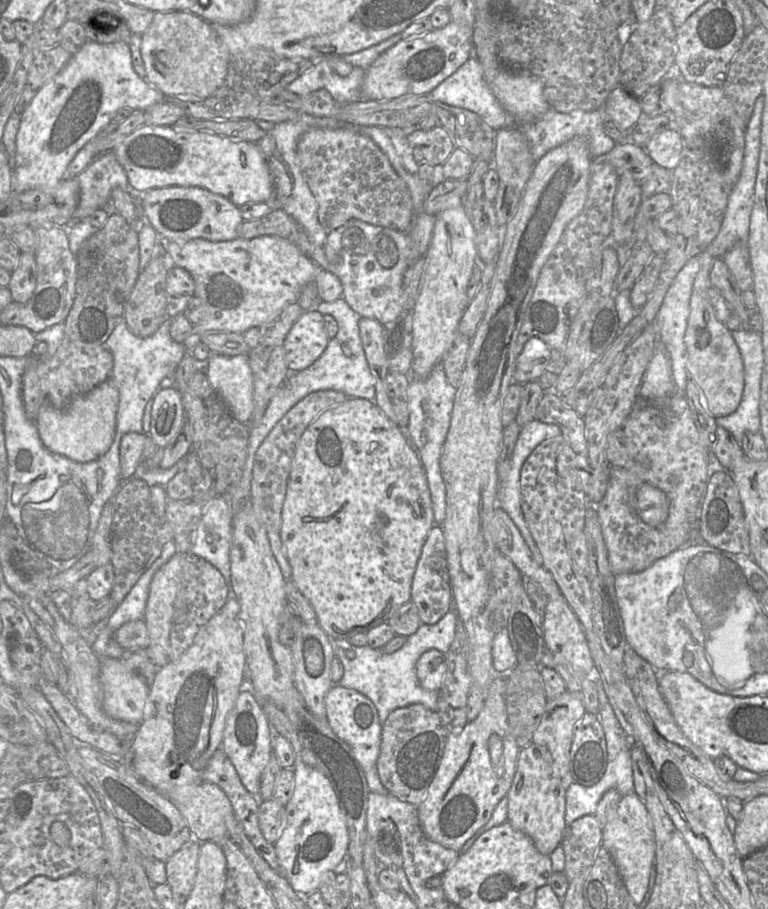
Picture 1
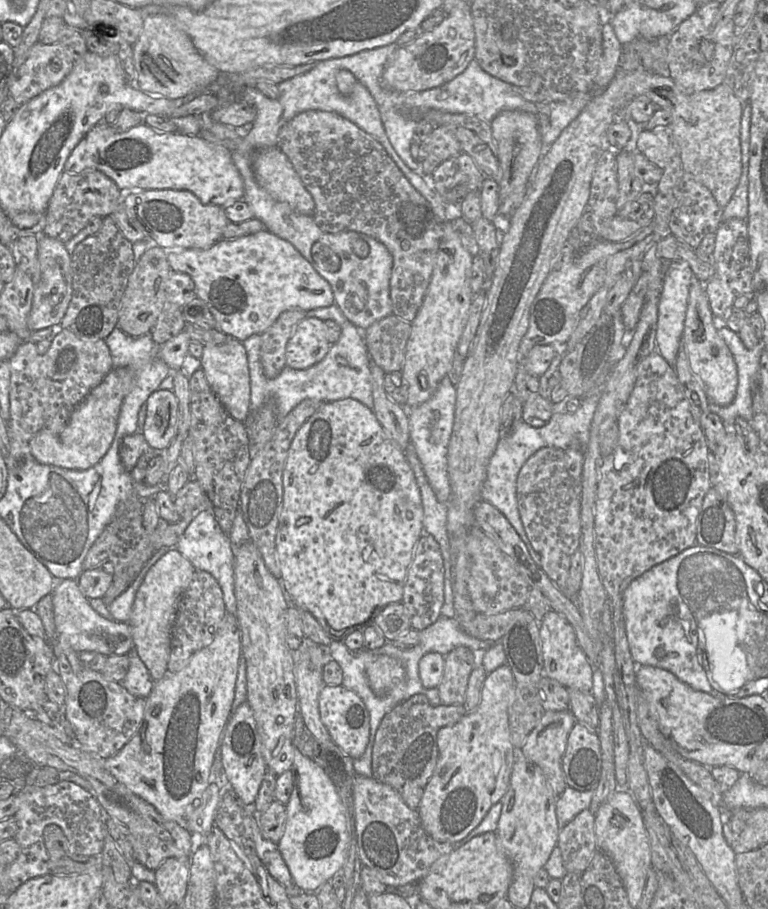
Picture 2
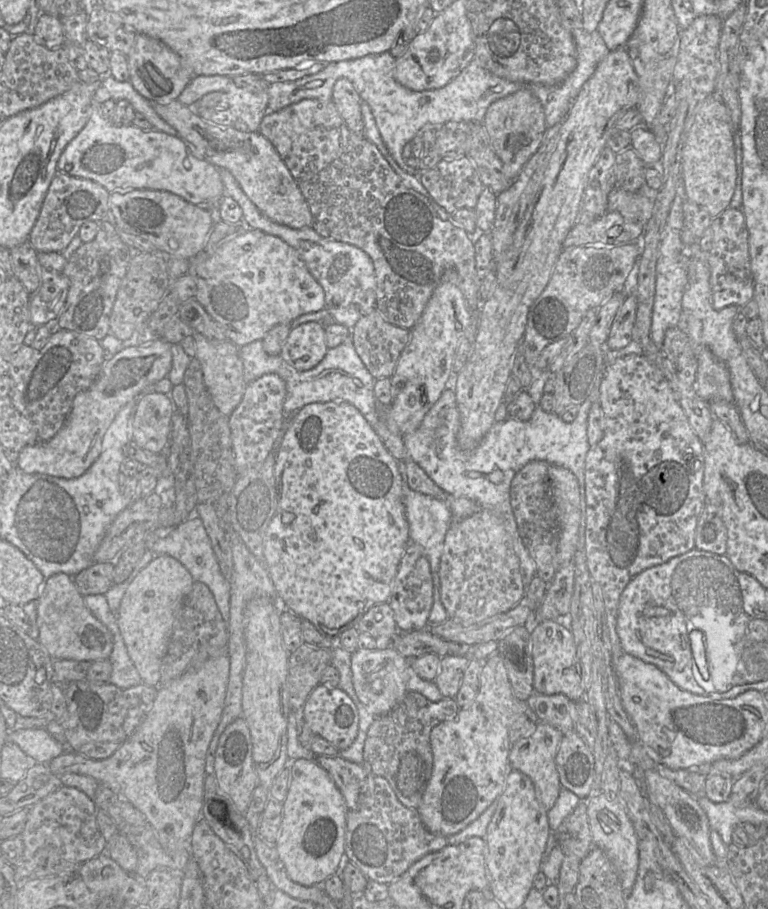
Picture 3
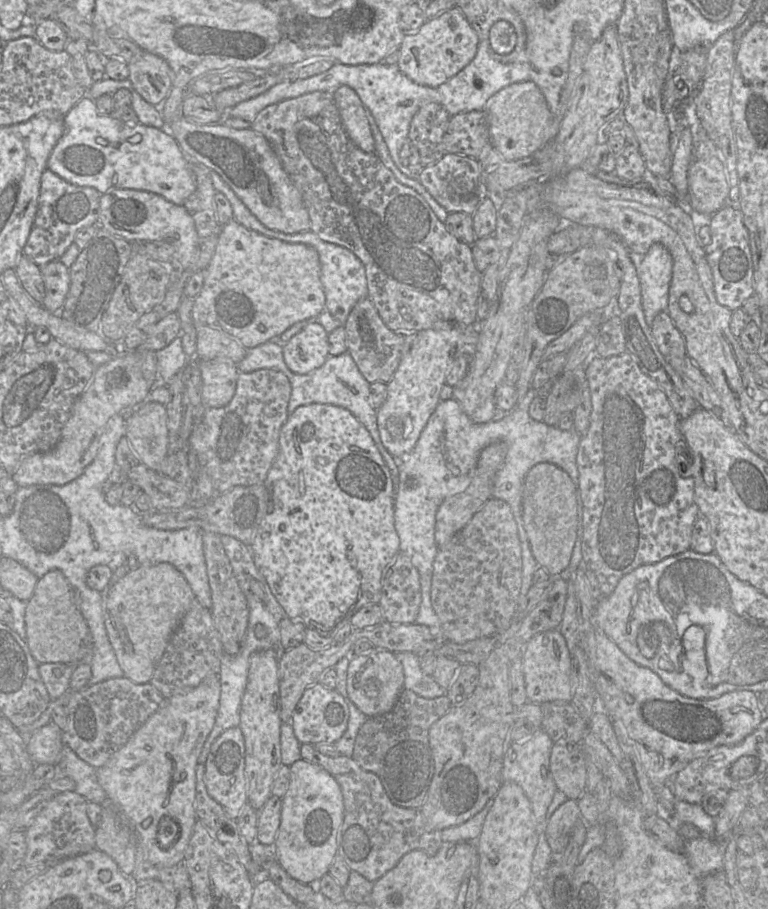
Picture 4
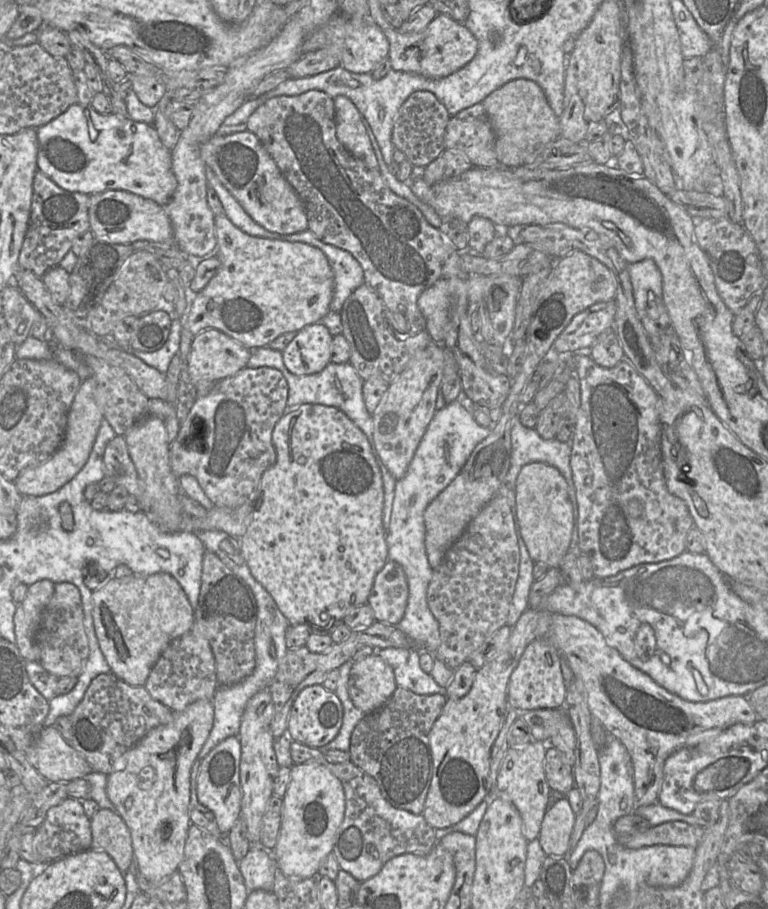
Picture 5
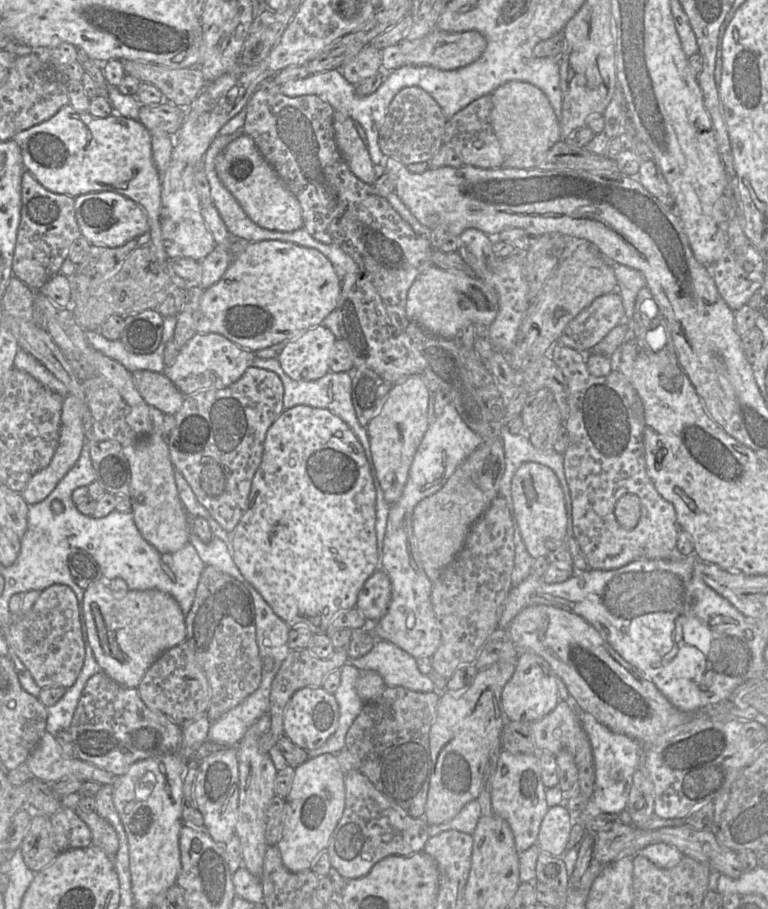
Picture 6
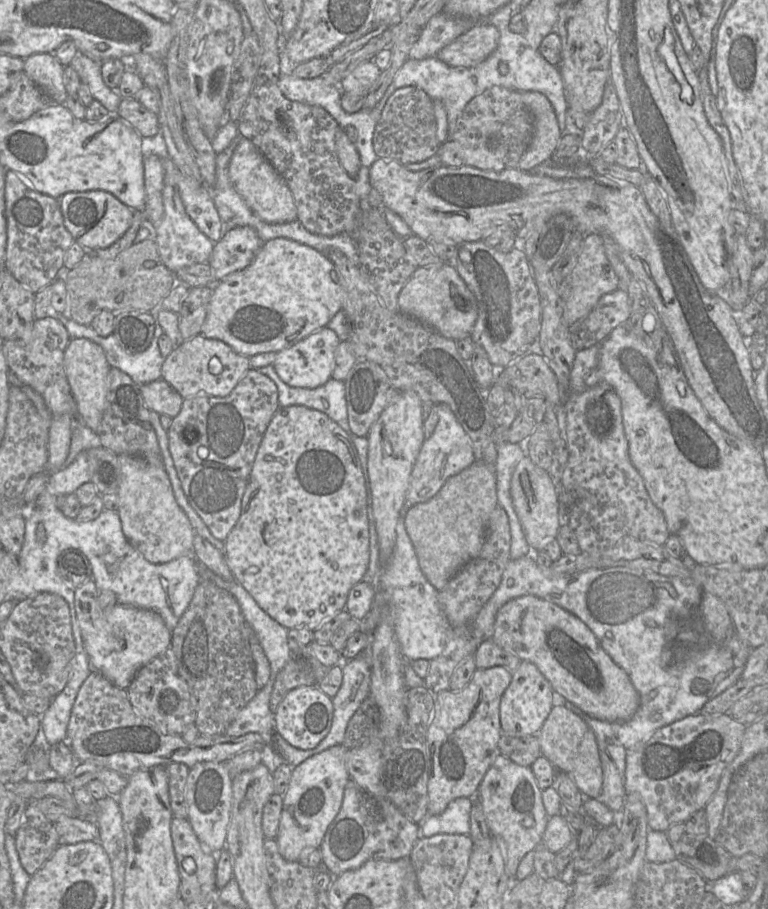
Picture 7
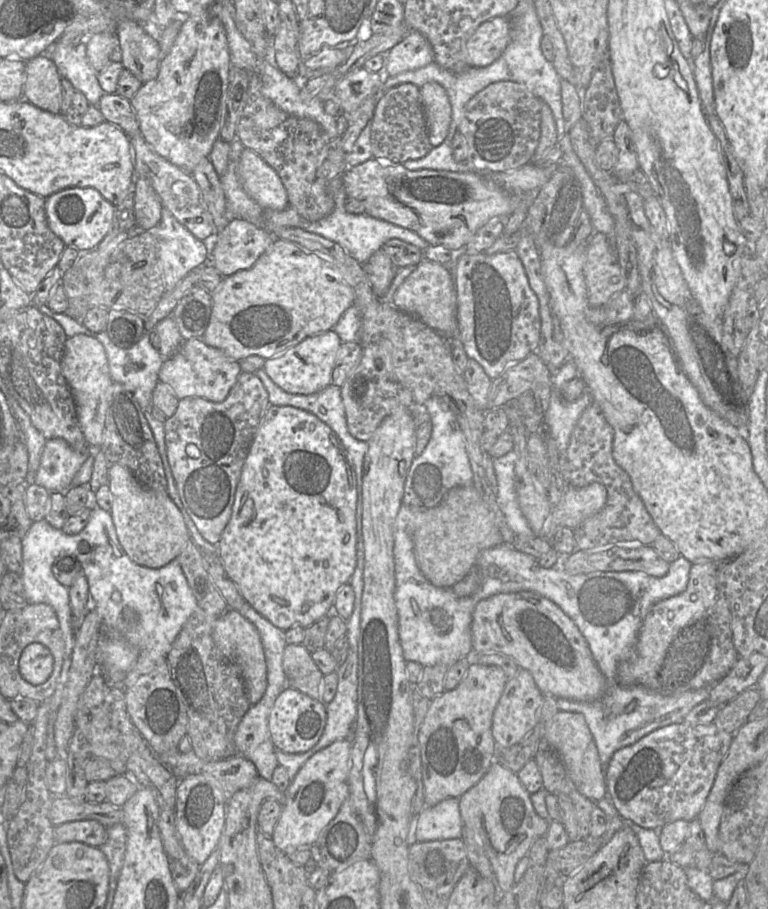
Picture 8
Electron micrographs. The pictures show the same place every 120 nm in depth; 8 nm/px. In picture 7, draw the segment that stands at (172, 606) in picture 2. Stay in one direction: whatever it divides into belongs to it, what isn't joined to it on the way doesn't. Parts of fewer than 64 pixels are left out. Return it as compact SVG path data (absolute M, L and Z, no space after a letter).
M93 579L75 589L74 603L83 645L94 670L106 677L116 687L128 689L139 669L171 646L172 631L167 628L163 618L152 610L121 604L112 609L102 609L98 603L99 593Z

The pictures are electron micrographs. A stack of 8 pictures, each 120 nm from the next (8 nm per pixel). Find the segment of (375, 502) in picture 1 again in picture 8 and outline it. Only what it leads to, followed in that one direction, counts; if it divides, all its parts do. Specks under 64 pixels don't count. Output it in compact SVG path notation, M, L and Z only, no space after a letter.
M270 405L261 422L245 460L236 488L229 523L218 543L218 555L229 578L236 584L245 601L277 628L287 631L293 626L307 628L333 613L339 589L348 584L357 565L356 557L357 481L348 454L335 432L314 414L292 406Z

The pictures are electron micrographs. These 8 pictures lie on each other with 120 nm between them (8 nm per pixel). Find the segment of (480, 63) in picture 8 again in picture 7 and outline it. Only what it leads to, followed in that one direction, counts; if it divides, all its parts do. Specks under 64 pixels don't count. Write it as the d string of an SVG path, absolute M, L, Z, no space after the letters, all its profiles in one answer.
M478 22L441 49L435 57L454 68L475 67L495 51L499 38L499 30L494 25Z

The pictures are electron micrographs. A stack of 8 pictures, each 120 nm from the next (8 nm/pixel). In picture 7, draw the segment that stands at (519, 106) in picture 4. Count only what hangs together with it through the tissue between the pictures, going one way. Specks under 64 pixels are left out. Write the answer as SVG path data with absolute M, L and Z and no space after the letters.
M519 91L525 107L529 110L534 124L531 142L518 163L522 171L535 167L553 158L563 135L556 114L548 98L536 91Z

